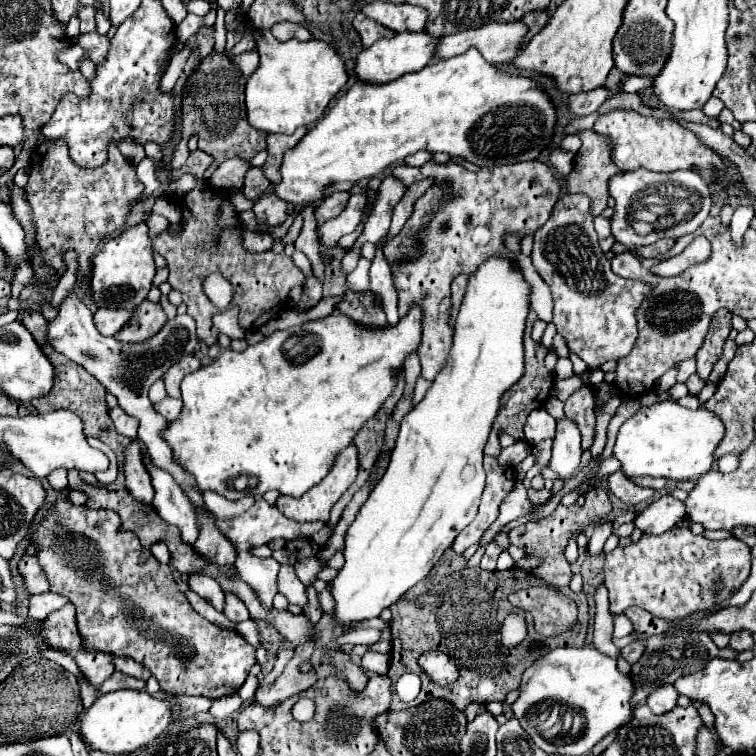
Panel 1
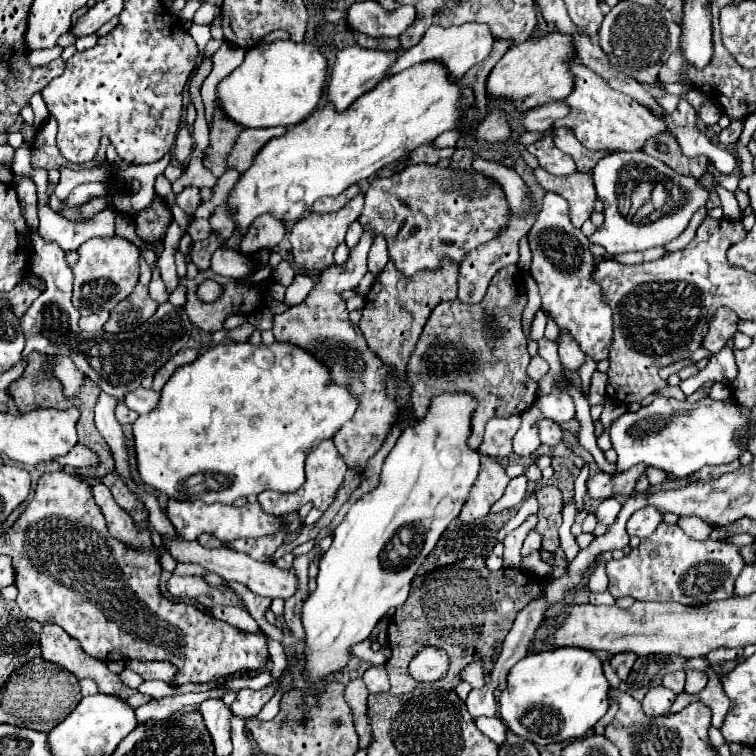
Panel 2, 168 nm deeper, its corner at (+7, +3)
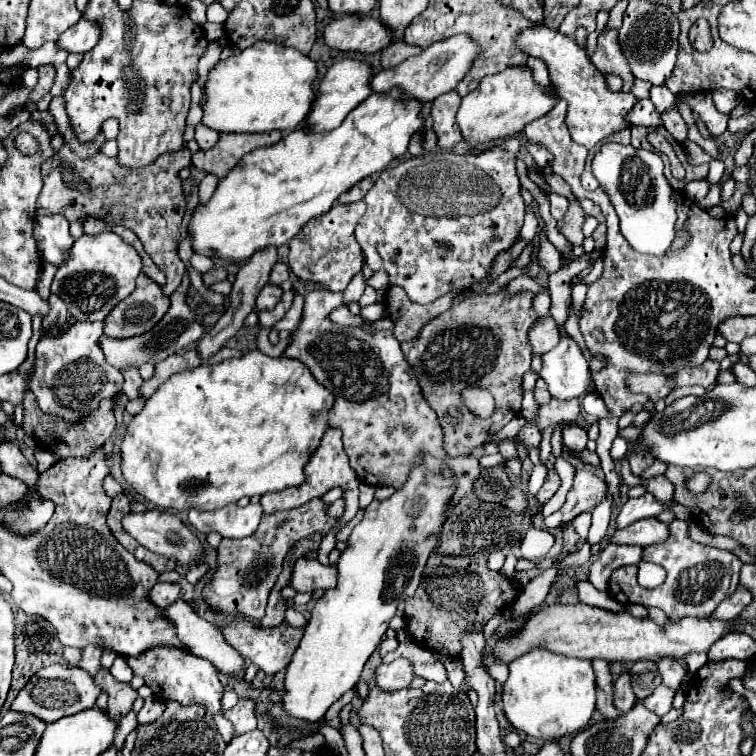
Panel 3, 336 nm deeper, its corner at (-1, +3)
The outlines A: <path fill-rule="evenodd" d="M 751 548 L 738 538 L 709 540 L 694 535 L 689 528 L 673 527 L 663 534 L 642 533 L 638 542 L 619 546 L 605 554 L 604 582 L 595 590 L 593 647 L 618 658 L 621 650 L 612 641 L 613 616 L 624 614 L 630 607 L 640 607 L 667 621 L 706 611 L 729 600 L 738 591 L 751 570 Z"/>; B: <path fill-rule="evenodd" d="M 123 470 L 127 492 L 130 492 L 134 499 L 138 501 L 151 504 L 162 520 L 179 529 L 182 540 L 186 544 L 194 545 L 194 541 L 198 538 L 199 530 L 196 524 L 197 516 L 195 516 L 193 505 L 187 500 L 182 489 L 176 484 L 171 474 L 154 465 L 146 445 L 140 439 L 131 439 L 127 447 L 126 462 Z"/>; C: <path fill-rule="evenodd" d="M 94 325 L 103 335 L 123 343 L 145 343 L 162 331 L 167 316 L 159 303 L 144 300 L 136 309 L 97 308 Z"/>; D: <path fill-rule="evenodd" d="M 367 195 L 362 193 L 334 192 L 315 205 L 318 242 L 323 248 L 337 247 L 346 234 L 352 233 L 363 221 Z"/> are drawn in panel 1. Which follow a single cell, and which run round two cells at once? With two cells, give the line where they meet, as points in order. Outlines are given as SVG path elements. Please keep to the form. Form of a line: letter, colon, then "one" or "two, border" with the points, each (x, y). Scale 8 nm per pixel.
A: two, border (603, 582), (608, 592), (608, 611), (611, 615)
B: two, border (136, 439), (140, 457), (153, 488), (151, 503)
C: two, border (135, 309), (134, 316), (114, 336)
D: two, border (351, 193), (341, 211), (317, 227)

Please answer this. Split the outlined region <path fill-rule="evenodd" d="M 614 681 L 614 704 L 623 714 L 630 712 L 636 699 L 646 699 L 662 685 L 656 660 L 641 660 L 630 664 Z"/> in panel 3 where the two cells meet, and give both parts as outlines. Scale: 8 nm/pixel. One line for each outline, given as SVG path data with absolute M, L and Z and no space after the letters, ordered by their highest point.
M641 660L630 664L631 685L636 699L646 699L654 689L662 685L656 660Z
M626 668L614 681L614 704L623 714L630 712L635 706L636 695L631 685L630 671Z

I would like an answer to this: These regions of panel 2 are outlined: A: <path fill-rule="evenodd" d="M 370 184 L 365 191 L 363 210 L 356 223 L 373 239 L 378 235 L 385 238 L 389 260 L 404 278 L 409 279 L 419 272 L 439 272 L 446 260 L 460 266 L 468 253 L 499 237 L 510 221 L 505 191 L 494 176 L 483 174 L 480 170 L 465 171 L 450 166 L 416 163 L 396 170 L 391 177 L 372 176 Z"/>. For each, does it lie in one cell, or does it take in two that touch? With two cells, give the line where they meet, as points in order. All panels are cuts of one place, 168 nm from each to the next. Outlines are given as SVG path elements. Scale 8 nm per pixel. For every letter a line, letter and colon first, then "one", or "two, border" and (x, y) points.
A: one

